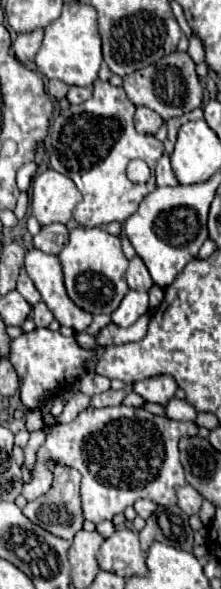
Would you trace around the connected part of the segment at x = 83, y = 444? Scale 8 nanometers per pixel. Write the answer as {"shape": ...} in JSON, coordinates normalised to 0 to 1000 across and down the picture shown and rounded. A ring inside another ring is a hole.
{"shape":[[[597,689],[380,693],[317,720],[244,720],[244,723],[226,723],[226,730],[217,730],[217,737],[208,737],[208,750],[199,750],[199,754],[181,757],[181,764],[172,764],[172,781],[163,781],[163,791],[154,791],[154,801],[145,801],[145,815],[109,822],[100,839],[109,839],[127,849],[154,849],[154,846],[190,842],[199,835],[217,835],[217,829],[226,829],[226,822],[235,822],[235,798],[217,795],[208,784],[235,778],[262,791],[317,791],[317,795],[335,795],[335,798],[353,798],[353,801],[371,805],[371,822],[362,822],[371,869],[380,869],[380,879],[407,883],[407,886],[425,886],[425,890],[443,890],[443,886],[462,886],[462,883],[507,883],[525,873],[561,869],[561,862],[597,859],[624,846],[670,846],[670,849],[688,849],[688,852],[706,852],[706,856],[724,856],[724,859],[778,859],[778,856],[796,856],[796,835],[805,835],[805,829],[824,829],[824,825],[842,822],[833,798],[824,798],[814,781],[805,781],[805,747],[814,747],[814,740],[878,740],[887,733],[896,733],[887,716],[805,716],[805,713],[769,713],[769,710],[751,710],[751,706],[697,706],[697,703],[679,703],[670,696],[652,696],[652,693],[597,693]]]}

